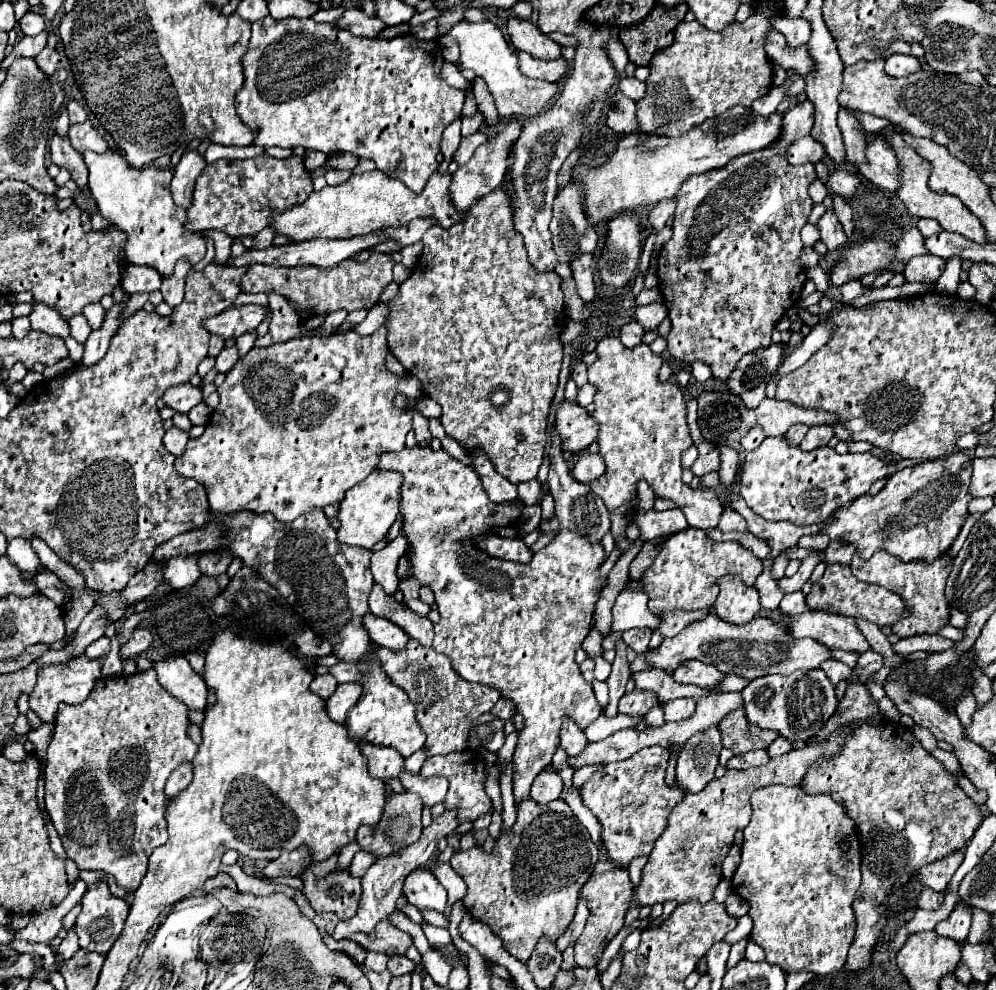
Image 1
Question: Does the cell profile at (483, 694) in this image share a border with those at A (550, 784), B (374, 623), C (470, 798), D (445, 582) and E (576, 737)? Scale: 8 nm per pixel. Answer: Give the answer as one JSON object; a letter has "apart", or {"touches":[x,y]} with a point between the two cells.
{"A":"apart","B":{"touches":[393,650]},"C":{"touches":[448,753]},"D":{"touches":[463,677]},"E":"apart"}

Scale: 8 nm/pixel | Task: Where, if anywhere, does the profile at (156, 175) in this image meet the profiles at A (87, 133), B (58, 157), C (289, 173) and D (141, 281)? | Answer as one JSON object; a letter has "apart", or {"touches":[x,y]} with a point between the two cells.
{"A":{"touches":[96,152]},"B":{"touches":[86,168]},"C":{"touches":[185,226]},"D":{"touches":[149,267]}}

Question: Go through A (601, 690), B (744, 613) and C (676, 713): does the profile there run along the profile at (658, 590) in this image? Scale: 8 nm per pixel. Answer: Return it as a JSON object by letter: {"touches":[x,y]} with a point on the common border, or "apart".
{"A":"apart","B":{"touches":[729,576]},"C":"apart"}

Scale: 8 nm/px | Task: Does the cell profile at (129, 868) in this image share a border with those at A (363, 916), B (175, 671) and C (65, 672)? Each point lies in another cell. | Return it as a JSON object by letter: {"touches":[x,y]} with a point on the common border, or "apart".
{"A":"apart","B":{"touches":[168,691]},"C":{"touches":[72,703]}}

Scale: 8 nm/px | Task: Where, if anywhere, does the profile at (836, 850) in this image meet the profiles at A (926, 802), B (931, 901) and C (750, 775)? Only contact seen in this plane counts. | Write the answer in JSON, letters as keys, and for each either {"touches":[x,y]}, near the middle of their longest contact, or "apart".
{"A":{"touches":[860,861]},"B":"apart","C":{"touches":[763,786]}}

